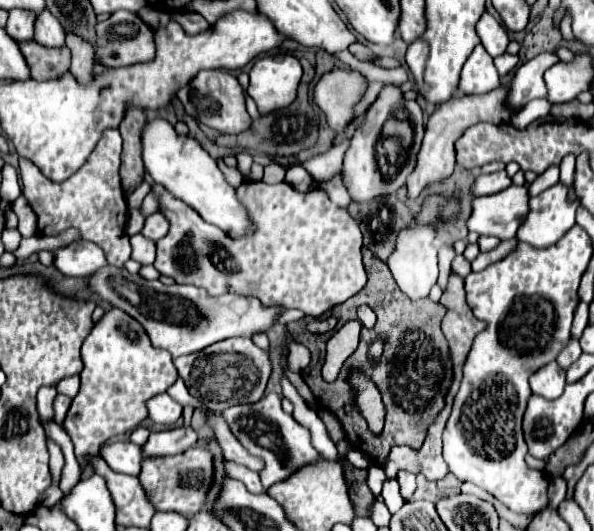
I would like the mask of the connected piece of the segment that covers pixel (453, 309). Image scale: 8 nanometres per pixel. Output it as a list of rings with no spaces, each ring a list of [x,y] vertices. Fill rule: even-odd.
[[[450,272],[448,286],[440,302],[448,308],[442,320],[442,332],[450,344],[450,358],[454,362],[454,380],[456,380],[456,386],[460,386],[462,362],[472,346],[474,336],[486,328],[486,322],[478,320],[468,308],[462,278],[456,272]]]

